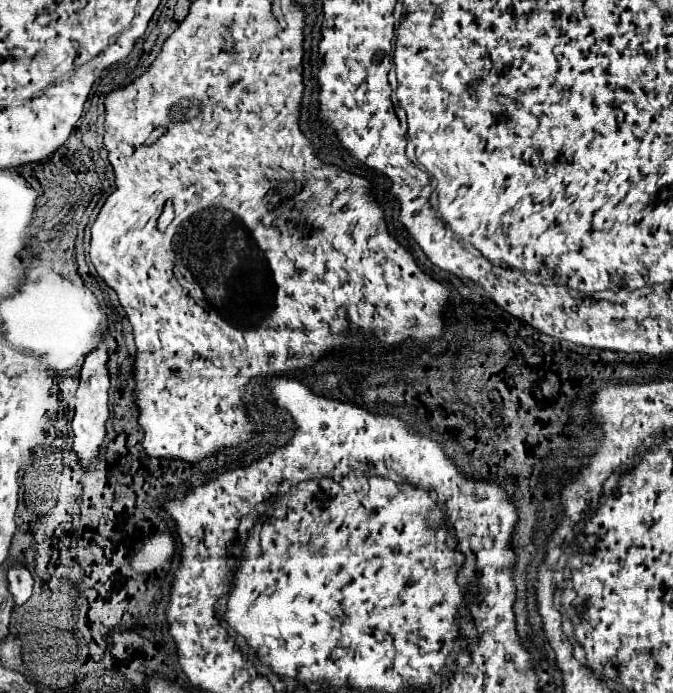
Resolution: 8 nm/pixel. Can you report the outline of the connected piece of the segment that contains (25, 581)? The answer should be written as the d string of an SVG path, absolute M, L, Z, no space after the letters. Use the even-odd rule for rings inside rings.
M20 561L6 571L6 577L8 577L8 587L10 587L10 593L12 593L12 599L14 599L14 609L18 609L32 595L32 585L34 585L32 575L26 569L26 565Z

